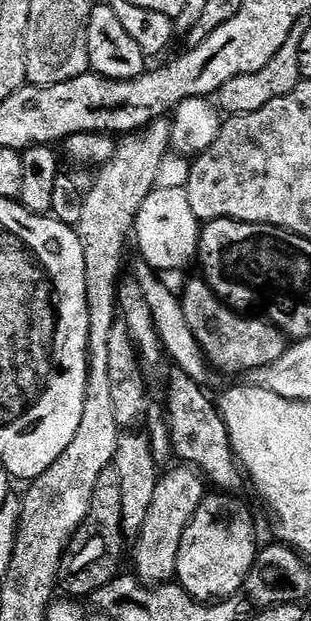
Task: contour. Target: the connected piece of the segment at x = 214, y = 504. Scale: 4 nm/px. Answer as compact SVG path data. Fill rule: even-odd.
M205 496L198 511L194 511L194 519L190 519L178 551L175 580L194 601L203 603L216 603L239 594L258 554L256 521L251 511L235 501L235 496L216 496L220 497Z

